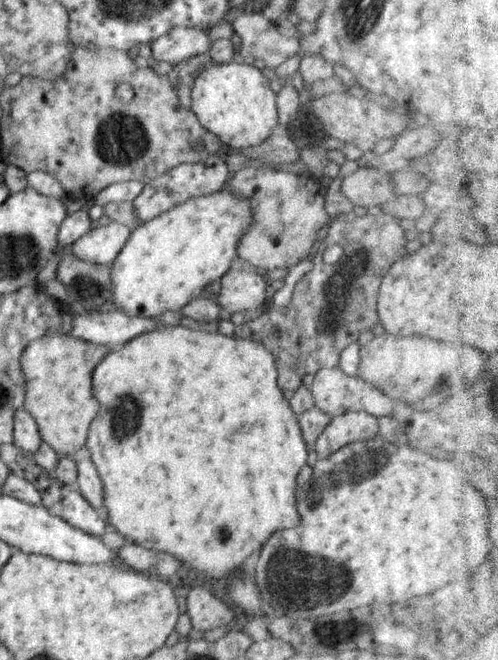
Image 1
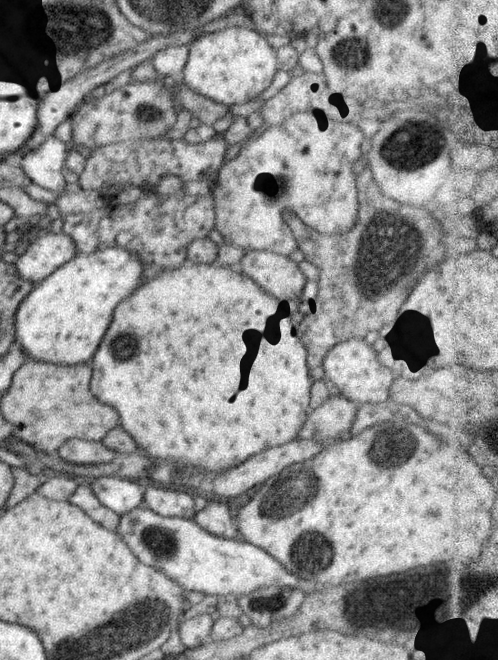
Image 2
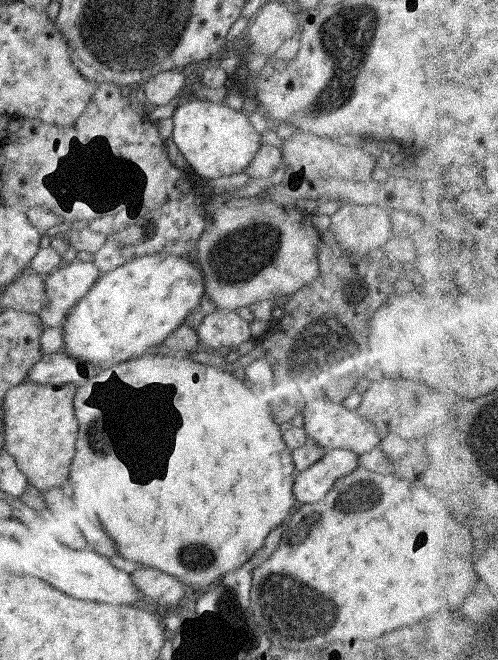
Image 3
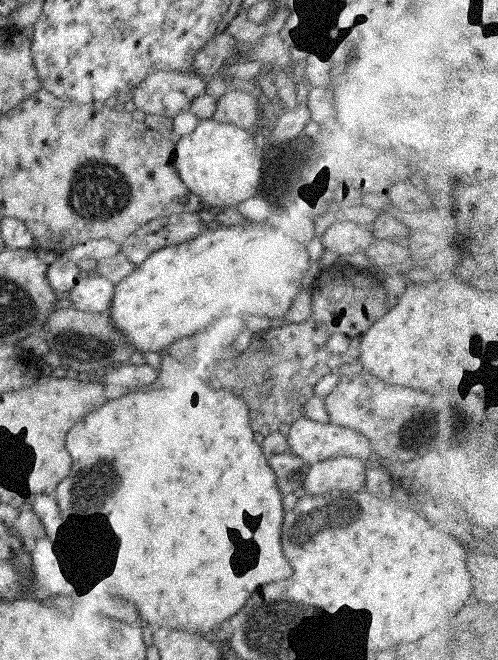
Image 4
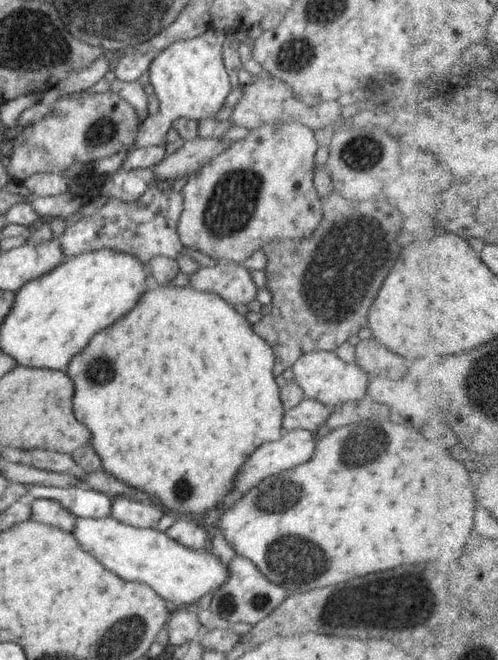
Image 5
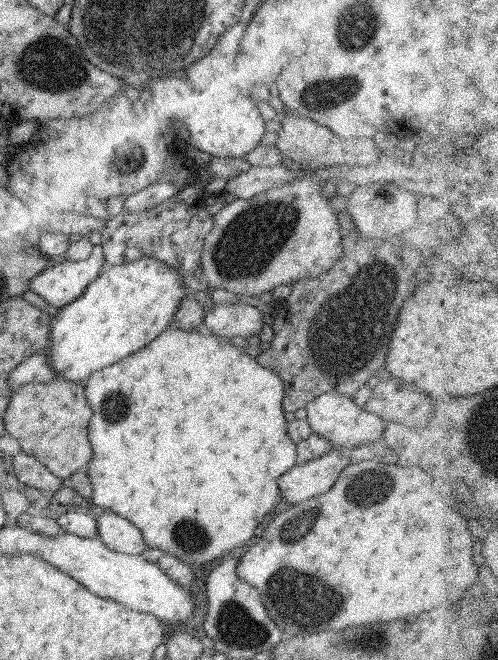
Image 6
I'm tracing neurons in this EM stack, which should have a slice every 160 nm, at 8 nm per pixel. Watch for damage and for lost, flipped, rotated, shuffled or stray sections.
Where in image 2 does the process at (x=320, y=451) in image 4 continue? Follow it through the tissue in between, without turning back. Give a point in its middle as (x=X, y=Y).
(x=353, y=366)

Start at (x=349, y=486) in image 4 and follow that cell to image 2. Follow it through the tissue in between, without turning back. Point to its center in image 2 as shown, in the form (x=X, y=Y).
(x=259, y=468)

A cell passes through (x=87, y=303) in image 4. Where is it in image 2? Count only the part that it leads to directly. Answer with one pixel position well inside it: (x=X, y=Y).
(x=43, y=255)

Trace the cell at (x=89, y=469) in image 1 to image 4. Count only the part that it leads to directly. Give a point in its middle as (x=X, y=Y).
(x=45, y=506)

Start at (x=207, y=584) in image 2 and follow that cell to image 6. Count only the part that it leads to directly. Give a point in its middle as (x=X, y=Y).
(x=142, y=586)

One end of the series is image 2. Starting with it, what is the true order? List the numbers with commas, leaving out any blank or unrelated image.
2, 5, 6, 3, 1, 4

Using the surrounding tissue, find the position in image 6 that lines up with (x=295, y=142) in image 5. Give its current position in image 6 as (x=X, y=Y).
(x=324, y=173)

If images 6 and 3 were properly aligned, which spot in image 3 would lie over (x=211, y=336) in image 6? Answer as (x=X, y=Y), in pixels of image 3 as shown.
(x=202, y=342)

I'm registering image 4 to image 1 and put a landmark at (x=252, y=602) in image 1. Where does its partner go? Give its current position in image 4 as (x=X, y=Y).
(x=232, y=638)

